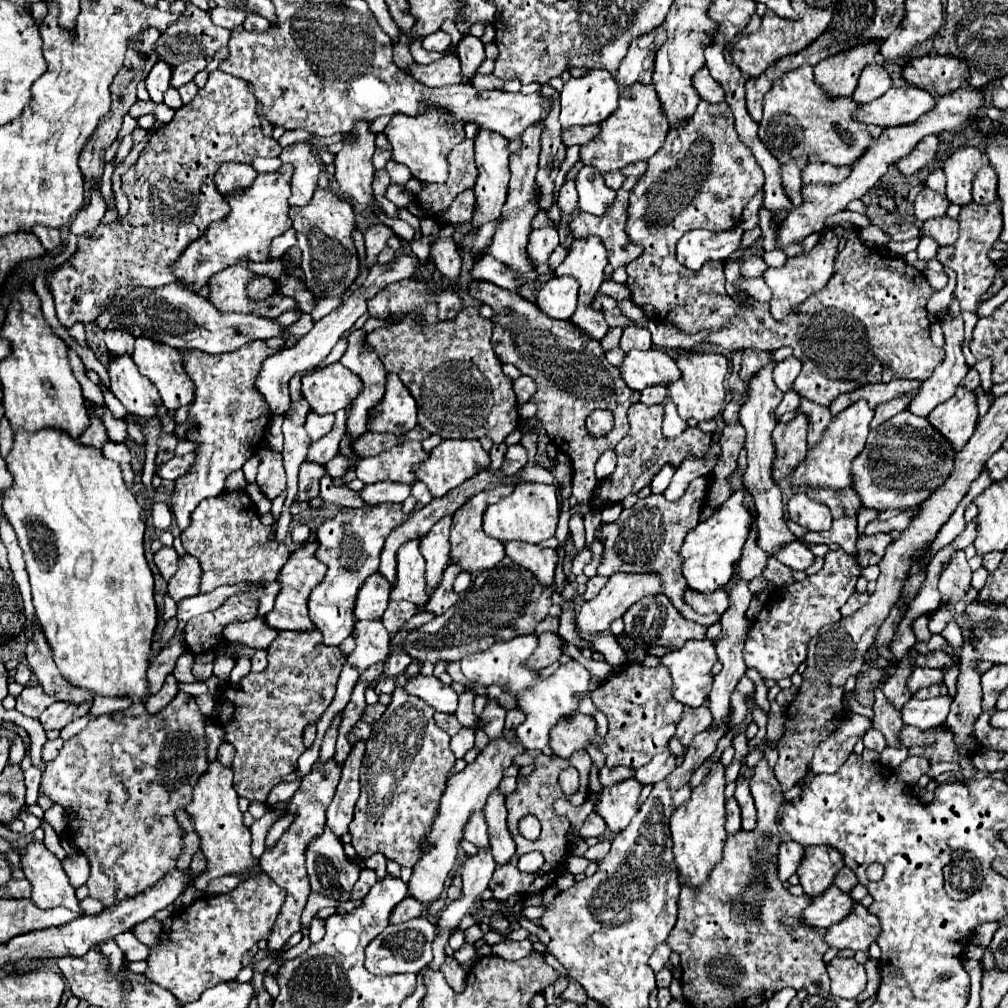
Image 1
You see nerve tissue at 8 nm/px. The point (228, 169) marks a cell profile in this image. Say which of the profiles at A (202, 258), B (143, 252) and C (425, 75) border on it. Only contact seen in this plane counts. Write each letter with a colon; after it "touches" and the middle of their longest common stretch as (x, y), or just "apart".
A: touches (241, 188)
B: touches (217, 170)
C: apart

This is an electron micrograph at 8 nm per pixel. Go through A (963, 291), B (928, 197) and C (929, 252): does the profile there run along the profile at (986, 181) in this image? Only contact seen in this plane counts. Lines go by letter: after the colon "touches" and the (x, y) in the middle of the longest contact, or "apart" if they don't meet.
A: touches (984, 203)
B: apart
C: apart

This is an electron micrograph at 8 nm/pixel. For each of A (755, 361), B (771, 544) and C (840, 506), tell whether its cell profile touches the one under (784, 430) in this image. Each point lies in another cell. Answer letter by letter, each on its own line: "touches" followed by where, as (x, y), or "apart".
A: apart
B: touches (774, 455)
C: apart

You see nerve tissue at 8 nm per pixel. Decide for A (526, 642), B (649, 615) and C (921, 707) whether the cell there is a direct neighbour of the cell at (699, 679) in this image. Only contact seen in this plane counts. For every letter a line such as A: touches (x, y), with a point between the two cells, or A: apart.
A: apart
B: touches (685, 644)
C: apart

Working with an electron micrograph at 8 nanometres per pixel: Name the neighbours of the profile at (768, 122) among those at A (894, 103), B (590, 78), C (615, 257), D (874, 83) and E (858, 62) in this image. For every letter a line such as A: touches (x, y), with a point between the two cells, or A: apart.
A: touches (863, 123)
B: apart
C: apart
D: touches (854, 101)
E: touches (821, 88)

